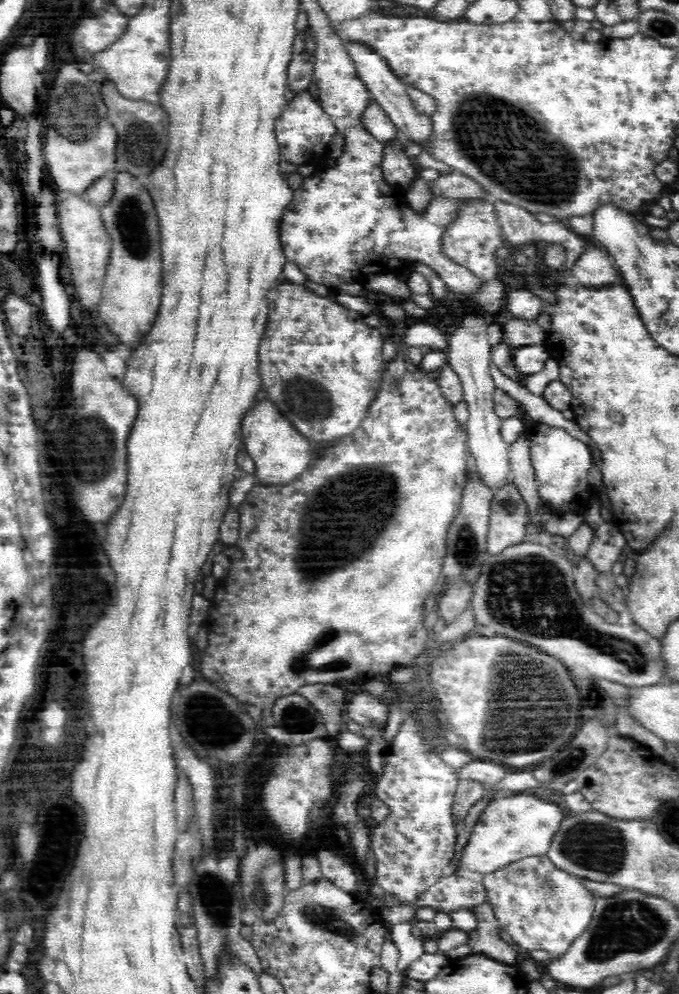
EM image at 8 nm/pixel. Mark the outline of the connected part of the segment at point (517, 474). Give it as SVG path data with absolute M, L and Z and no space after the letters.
M524 432L518 433L516 440L509 445L506 451L506 459L508 459L508 467L510 467L510 478L515 488L518 488L520 497L529 508L529 518L532 518L534 526L541 529L539 519L535 518L537 512L540 511L536 505L536 488L533 484L533 471L530 465L530 447Z

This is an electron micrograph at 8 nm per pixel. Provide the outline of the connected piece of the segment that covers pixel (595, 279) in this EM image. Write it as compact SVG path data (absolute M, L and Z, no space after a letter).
M588 245L587 249L580 255L569 268L569 276L582 285L611 285L614 280L620 281L617 270L614 268L612 257L600 248Z

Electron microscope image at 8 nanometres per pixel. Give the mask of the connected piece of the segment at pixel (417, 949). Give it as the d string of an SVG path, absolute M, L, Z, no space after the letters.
M397 925L389 929L390 943L397 948L399 952L398 969L405 972L406 967L411 962L417 960L424 952L424 940L414 937L410 931L412 925Z

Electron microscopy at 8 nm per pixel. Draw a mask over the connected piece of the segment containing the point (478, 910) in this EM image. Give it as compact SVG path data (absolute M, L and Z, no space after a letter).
M488 903L476 905L470 908L469 912L476 921L474 930L469 932L472 955L508 965L514 965L520 958L526 956L518 947L510 947L502 941L500 926L496 923L495 914Z

